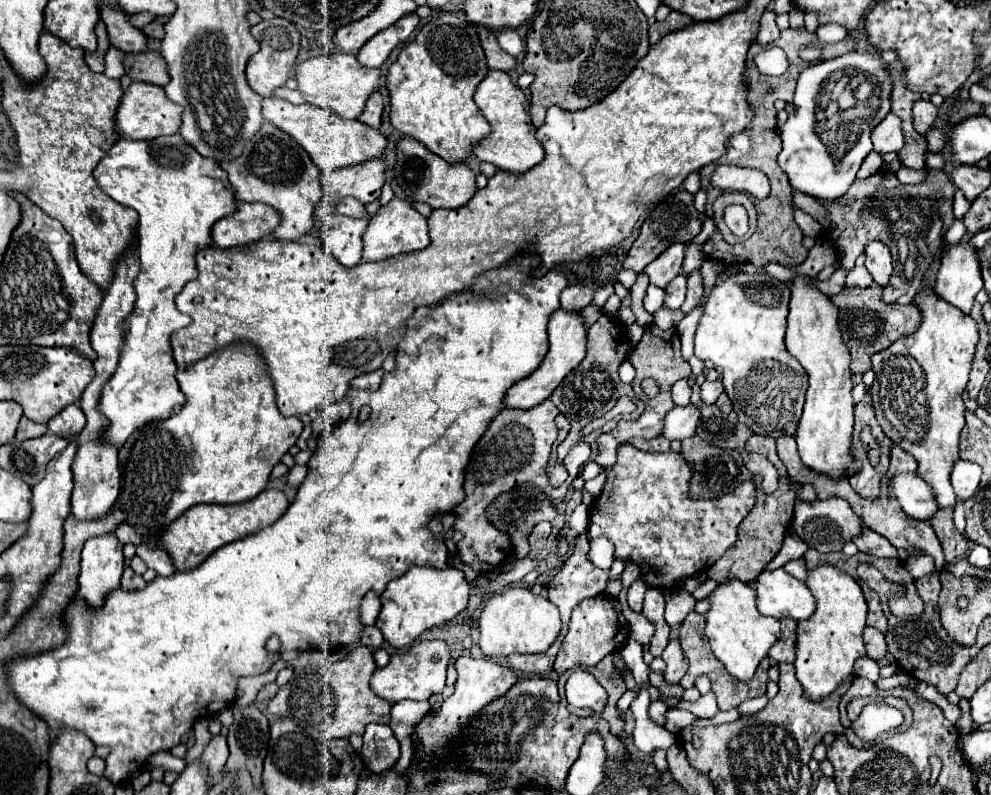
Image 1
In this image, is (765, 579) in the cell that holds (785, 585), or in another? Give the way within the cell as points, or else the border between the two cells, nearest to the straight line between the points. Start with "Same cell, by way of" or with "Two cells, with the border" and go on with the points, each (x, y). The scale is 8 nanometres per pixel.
Same cell, by way of (775, 583)

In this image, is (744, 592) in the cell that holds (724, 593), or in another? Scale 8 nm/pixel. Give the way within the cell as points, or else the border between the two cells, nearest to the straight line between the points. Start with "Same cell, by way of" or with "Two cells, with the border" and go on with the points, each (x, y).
Same cell, by way of (731, 600)

